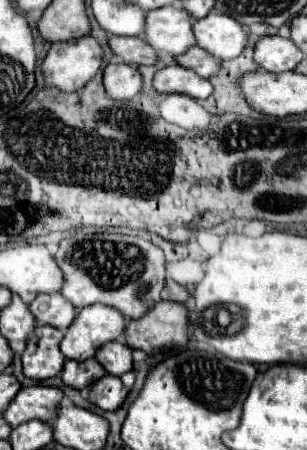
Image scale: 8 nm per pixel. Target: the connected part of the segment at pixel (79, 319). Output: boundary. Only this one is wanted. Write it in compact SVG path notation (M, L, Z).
M89 305L79 311L73 325L65 331L61 351L67 359L85 361L95 357L97 349L125 333L125 317L109 305Z

